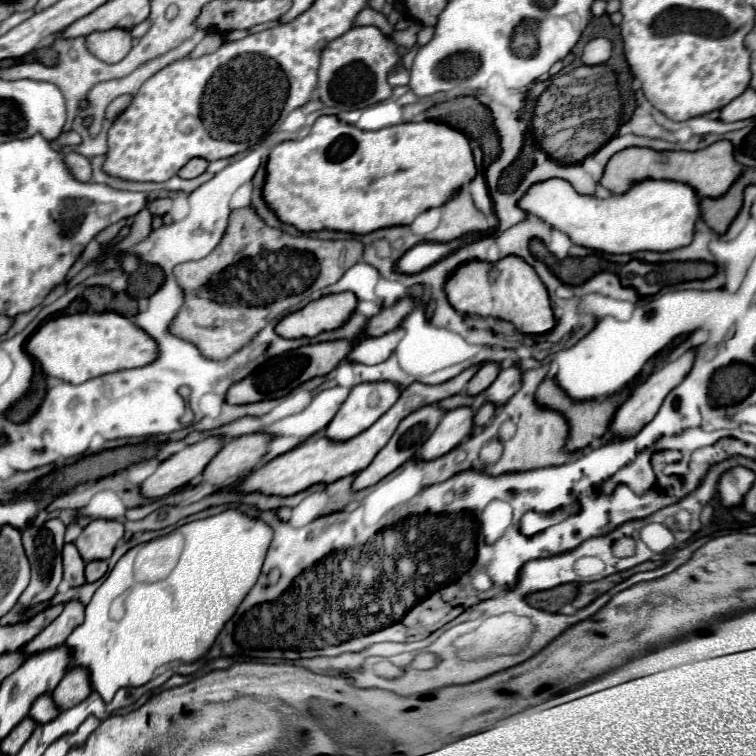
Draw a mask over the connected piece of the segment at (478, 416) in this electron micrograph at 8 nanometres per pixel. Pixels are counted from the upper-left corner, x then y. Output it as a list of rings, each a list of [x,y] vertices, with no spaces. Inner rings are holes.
[[[486,402],[486,404],[474,414],[474,422],[472,422],[474,428],[482,428],[482,426],[486,426],[486,424],[490,422],[490,418],[494,416],[494,410],[496,410],[496,408],[494,408],[490,402]]]

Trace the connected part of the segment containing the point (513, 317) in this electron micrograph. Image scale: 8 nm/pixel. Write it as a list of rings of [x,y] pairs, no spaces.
[[[506,256],[494,264],[490,262],[466,262],[446,282],[446,294],[450,304],[462,314],[492,316],[512,322],[522,334],[546,334],[556,326],[554,310],[548,298],[548,290],[538,274],[522,258]]]

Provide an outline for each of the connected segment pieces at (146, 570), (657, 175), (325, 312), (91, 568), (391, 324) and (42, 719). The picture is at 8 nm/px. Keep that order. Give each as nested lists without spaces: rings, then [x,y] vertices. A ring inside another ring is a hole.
[[[174,530],[168,536],[160,536],[152,542],[146,542],[138,552],[138,560],[134,564],[134,574],[138,582],[158,582],[172,572],[180,558],[184,538]]]
[[[720,140],[708,148],[696,152],[656,152],[650,148],[626,148],[614,154],[604,170],[600,184],[612,194],[624,194],[632,184],[642,180],[674,180],[692,186],[702,198],[720,198],[724,196],[732,182],[742,174],[742,166],[734,158],[732,142]]]
[[[352,292],[322,296],[302,310],[284,316],[278,322],[276,332],[284,338],[314,338],[320,332],[340,328],[350,318],[356,304],[358,300]]]
[[[94,560],[86,564],[86,582],[96,582],[108,572],[108,562],[106,560]]]
[[[408,296],[408,298],[400,300],[400,302],[396,302],[394,306],[384,308],[380,314],[372,316],[368,320],[366,332],[370,336],[380,336],[380,334],[386,334],[390,330],[396,330],[412,310],[416,310],[416,300],[412,296]]]
[[[42,694],[34,700],[34,704],[30,706],[28,718],[32,718],[36,724],[46,724],[50,720],[54,720],[58,716],[58,710],[50,698],[50,694]]]

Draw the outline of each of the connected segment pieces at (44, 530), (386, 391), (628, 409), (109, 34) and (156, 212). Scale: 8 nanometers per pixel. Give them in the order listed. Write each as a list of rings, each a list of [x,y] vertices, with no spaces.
[[[48,520],[44,522],[40,528],[28,526],[22,530],[22,544],[28,556],[28,562],[32,566],[32,578],[28,588],[22,592],[22,596],[18,598],[18,606],[20,612],[26,612],[28,608],[40,604],[40,602],[48,602],[54,598],[58,584],[62,580],[62,548],[64,548],[64,534],[66,534],[66,526],[62,520]]]
[[[368,382],[352,388],[338,414],[326,426],[324,436],[332,442],[346,442],[368,430],[400,396],[392,382]]]
[[[686,350],[686,352],[680,354],[676,360],[670,360],[670,362],[664,364],[662,368],[654,370],[644,382],[638,382],[638,384],[632,388],[630,396],[616,408],[616,412],[614,412],[612,420],[610,420],[608,432],[612,434],[612,438],[614,438],[614,440],[634,438],[634,436],[656,416],[656,412],[658,412],[662,400],[668,396],[668,392],[670,392],[672,388],[676,388],[676,386],[684,380],[684,376],[688,374],[688,370],[692,368],[692,360],[694,360],[694,352],[692,352],[692,350]]]
[[[112,28],[106,32],[96,32],[86,38],[88,50],[106,64],[120,62],[132,48],[132,36],[128,30]]]
[[[158,198],[158,200],[152,200],[148,210],[152,216],[164,216],[172,206],[172,200],[170,198]]]

